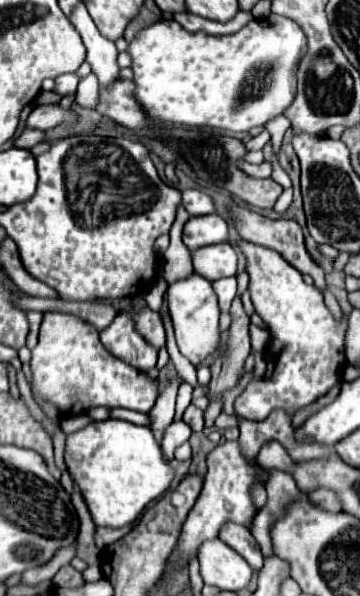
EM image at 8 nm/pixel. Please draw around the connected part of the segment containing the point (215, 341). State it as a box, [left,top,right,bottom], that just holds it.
[167,272,219,366]

